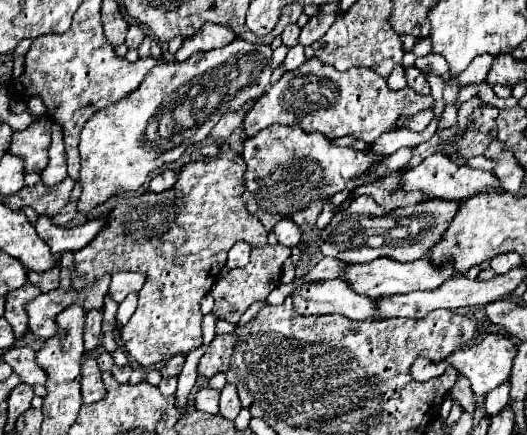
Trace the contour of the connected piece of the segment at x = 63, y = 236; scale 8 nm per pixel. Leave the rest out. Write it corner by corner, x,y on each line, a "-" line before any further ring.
39,217
37,225
35,225
37,235
51,247
53,255
59,255
63,251
79,251
79,249
83,249
87,243
91,243
95,239
95,235
103,227
105,227
103,219
93,219
93,221
87,221
85,225
65,229
65,227
53,225
49,217

